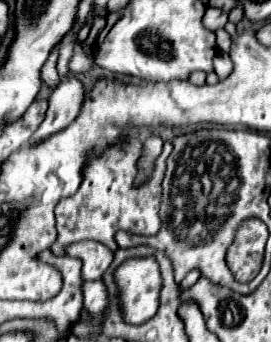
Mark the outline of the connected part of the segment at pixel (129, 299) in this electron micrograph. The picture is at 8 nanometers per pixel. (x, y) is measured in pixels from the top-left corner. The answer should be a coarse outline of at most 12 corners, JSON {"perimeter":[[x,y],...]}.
{"perimeter":[[154,257],[114,271],[122,317],[142,325],[158,311],[162,277]]}

